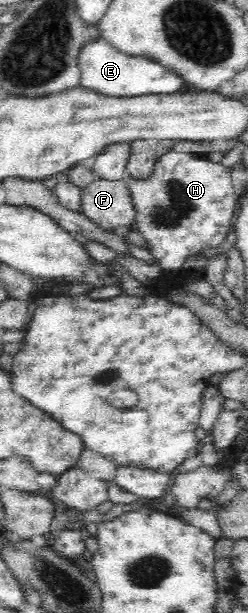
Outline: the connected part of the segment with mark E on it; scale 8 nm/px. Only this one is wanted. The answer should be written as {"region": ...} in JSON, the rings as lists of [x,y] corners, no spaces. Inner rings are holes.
{"region":[[[103,37],[96,40],[87,39],[82,50],[80,50],[78,66],[81,72],[80,85],[108,96],[166,95],[187,88],[184,77],[178,71],[174,71],[172,67],[166,67],[154,59],[144,57],[144,55],[126,54],[124,51],[113,47]]]}

